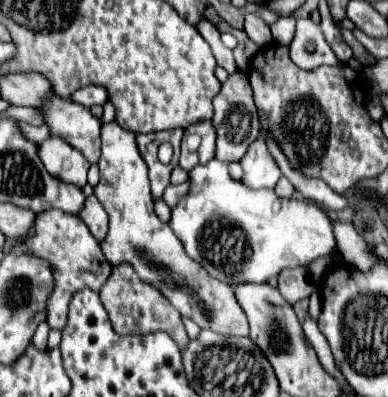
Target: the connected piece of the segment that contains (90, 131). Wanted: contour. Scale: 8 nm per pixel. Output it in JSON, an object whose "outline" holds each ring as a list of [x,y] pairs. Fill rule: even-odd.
{"outline":[[[52,96],[44,102],[42,110],[46,114],[46,124],[52,128],[52,136],[60,136],[70,146],[78,148],[90,164],[98,162],[102,122],[90,114],[88,108],[66,98]]]}

